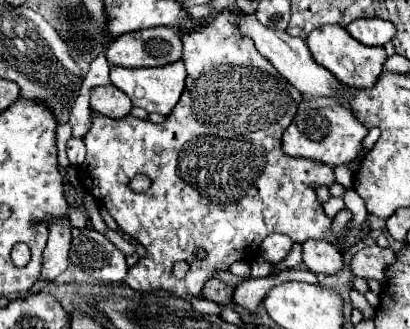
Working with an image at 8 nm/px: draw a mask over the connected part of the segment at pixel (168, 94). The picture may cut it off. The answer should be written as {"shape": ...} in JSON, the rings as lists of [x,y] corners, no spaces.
{"shape":[[[182,60],[156,68],[120,68],[120,66],[110,68],[110,82],[116,88],[120,88],[132,100],[134,106],[140,106],[146,112],[158,112],[162,116],[170,114],[176,102],[180,100],[184,92],[184,78],[186,78],[186,70]]]}

